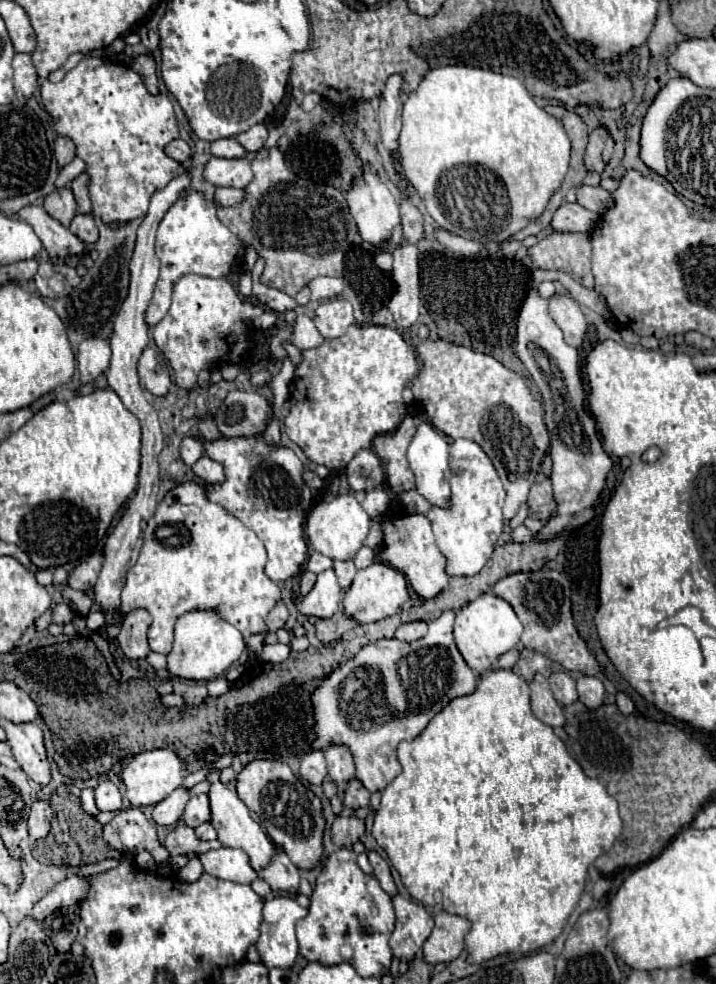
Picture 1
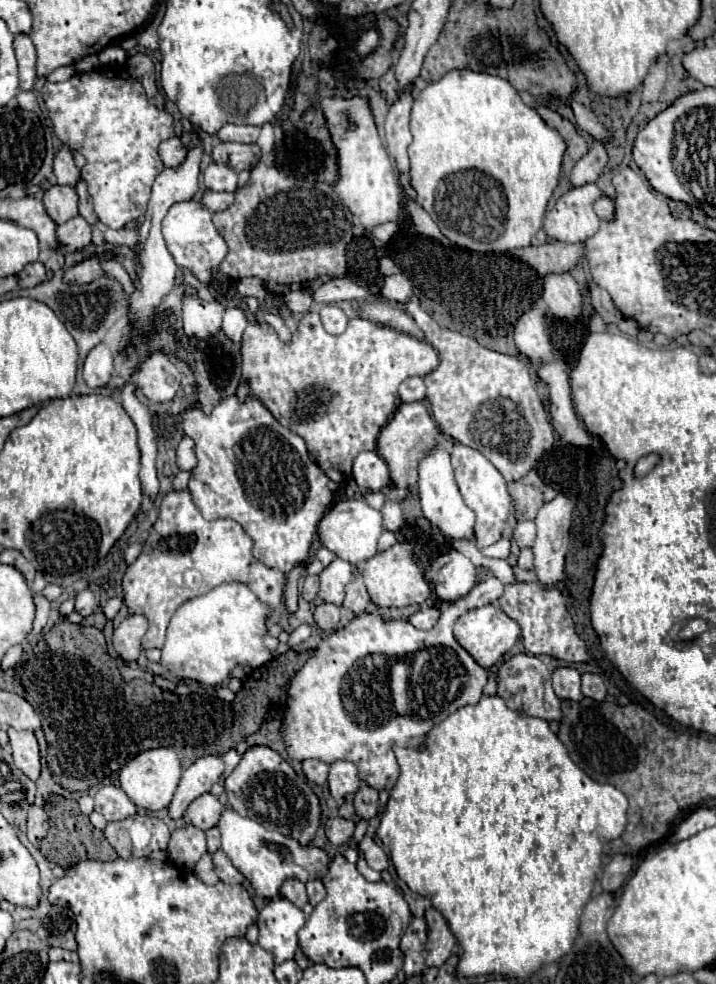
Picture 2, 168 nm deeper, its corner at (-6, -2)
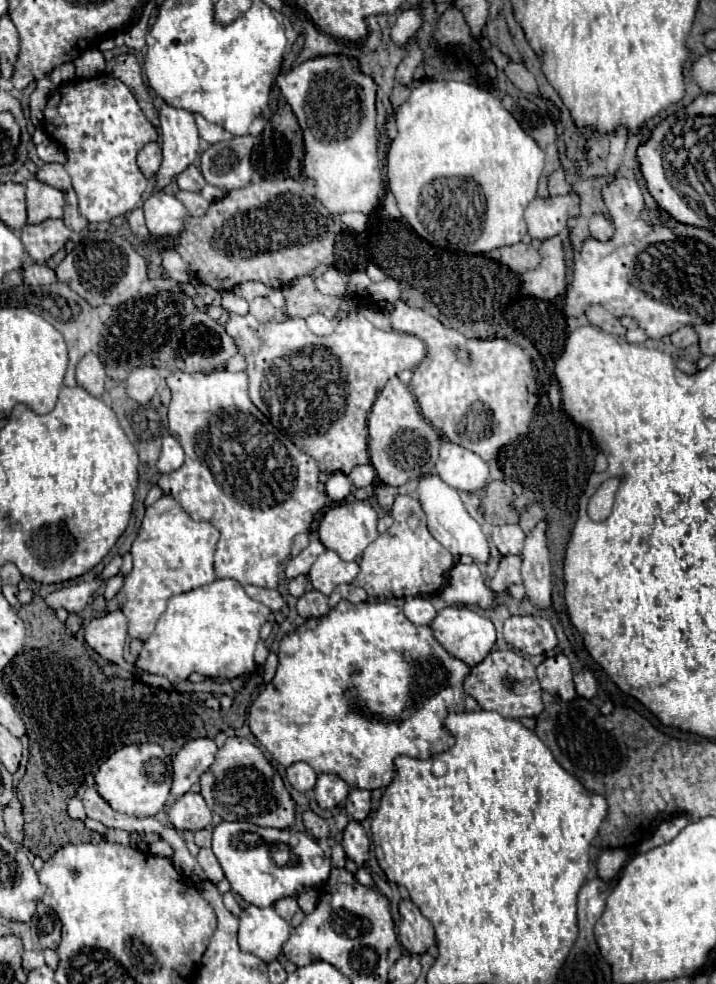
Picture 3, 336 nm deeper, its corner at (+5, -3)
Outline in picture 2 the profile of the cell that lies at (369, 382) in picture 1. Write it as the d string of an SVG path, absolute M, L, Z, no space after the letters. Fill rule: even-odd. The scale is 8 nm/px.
M304 313L288 343L282 341L274 327L266 321L252 319L242 335L242 377L250 381L252 393L258 395L258 399L284 427L292 429L306 441L310 455L322 469L338 469L344 475L352 473L352 463L358 453L376 449L380 429L398 407L398 385L406 377L424 377L436 367L438 353L430 343L360 317L350 319L348 329L336 337L324 331L318 313ZM308 397L312 397L312 411L308 411L308 419L294 421L294 415L298 415L300 409L300 399L308 403Z

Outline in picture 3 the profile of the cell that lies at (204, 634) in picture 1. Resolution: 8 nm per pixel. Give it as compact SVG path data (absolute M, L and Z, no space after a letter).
M215 580L207 586L177 594L169 600L155 632L143 644L135 662L139 670L165 676L169 682L183 682L193 672L217 678L237 678L255 670L253 652L259 630L271 610L249 598L237 580Z

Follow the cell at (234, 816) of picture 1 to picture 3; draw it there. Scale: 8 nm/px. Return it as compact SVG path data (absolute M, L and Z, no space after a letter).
M219 822L213 828L213 852L225 872L225 878L231 884L231 890L241 894L243 900L255 906L273 906L275 900L283 896L297 896L303 888L321 888L331 870L331 862L325 858L315 838L309 838L305 832L277 830L277 828L259 828L249 822Z

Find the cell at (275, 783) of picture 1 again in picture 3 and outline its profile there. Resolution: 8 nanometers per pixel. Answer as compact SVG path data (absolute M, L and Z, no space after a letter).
M227 738L225 746L217 752L213 768L205 776L201 776L201 794L207 806L223 820L247 820L257 826L261 826L261 822L267 822L267 826L279 830L285 830L295 822L297 804L287 792L283 778L269 764L263 752L247 738Z

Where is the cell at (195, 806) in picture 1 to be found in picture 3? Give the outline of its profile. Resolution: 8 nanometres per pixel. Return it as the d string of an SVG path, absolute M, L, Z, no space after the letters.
M187 792L169 808L169 820L177 830L203 830L211 824L211 810L201 794Z

